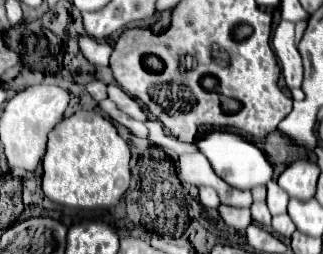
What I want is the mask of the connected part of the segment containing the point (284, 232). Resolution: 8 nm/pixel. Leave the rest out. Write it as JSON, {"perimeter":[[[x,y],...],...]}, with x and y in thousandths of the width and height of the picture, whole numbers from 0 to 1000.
{"perimeter":[[[889,843],[870,850],[845,850],[845,906],[870,929],[870,937],[901,937],[901,921],[913,913],[913,882]]]}

